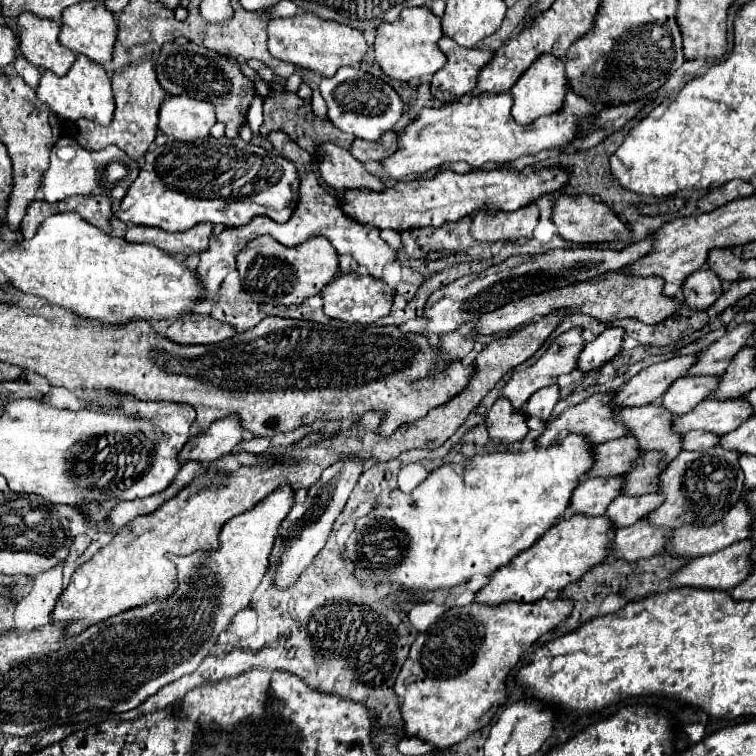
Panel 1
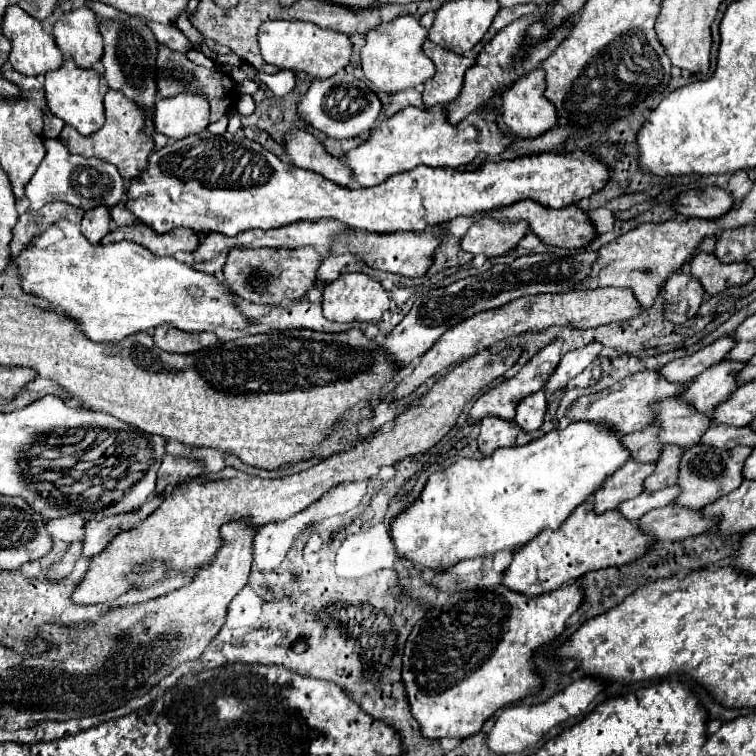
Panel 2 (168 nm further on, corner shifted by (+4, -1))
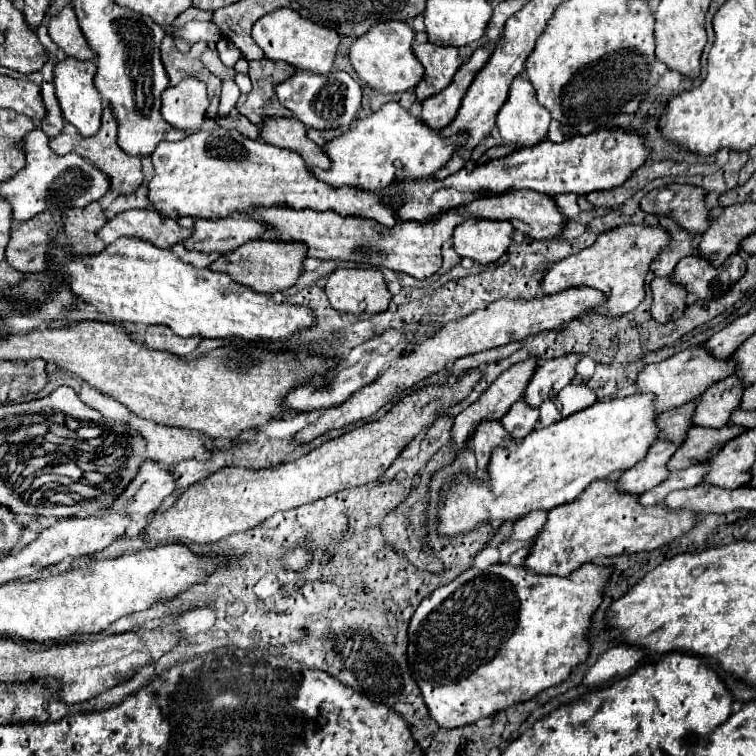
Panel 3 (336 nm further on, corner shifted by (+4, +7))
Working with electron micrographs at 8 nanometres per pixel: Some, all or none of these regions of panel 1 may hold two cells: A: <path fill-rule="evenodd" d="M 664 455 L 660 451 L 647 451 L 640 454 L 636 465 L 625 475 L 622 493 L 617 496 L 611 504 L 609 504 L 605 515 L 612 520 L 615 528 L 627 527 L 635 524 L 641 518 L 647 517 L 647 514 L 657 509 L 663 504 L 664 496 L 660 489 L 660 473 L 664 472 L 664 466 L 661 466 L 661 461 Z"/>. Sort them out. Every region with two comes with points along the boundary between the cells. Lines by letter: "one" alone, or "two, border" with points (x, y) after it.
A: two, border (657, 492), (648, 492), (641, 495), (621, 493)

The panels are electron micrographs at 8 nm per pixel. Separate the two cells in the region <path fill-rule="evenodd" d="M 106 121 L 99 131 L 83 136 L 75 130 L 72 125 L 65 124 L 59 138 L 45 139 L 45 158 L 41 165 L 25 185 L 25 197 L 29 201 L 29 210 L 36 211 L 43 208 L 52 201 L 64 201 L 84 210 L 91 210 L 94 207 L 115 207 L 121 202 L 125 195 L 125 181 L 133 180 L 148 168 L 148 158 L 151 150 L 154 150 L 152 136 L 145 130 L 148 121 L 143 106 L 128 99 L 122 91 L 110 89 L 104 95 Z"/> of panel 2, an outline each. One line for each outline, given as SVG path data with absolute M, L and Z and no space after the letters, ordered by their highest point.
M110 89L104 95L106 121L99 131L83 136L72 125L65 124L59 135L61 143L67 147L69 153L83 155L83 157L99 157L113 163L119 169L119 174L127 180L133 180L148 168L148 158L154 150L152 136L145 130L148 121L143 106L128 99L122 91Z
M46 138L45 139L45 158L43 159L43 162L41 165L38 165L38 169L35 171L35 174L33 174L33 177L31 177L30 181L28 181L27 185L25 185L25 197L29 201L29 210L36 211L38 209L43 208L47 204L51 204L52 201L64 201L65 203L69 203L69 205L74 205L75 207L79 207L80 209L84 210L91 210L94 209L94 207L115 207L115 205L119 204L121 202L121 199L123 199L123 195L125 195L125 189L123 189L125 185L126 179L122 177L121 174L119 174L119 169L113 163L110 163L110 161L100 159L99 157L83 157L83 155L78 155L74 153L69 153L69 150L63 143L61 143L61 140L59 138Z

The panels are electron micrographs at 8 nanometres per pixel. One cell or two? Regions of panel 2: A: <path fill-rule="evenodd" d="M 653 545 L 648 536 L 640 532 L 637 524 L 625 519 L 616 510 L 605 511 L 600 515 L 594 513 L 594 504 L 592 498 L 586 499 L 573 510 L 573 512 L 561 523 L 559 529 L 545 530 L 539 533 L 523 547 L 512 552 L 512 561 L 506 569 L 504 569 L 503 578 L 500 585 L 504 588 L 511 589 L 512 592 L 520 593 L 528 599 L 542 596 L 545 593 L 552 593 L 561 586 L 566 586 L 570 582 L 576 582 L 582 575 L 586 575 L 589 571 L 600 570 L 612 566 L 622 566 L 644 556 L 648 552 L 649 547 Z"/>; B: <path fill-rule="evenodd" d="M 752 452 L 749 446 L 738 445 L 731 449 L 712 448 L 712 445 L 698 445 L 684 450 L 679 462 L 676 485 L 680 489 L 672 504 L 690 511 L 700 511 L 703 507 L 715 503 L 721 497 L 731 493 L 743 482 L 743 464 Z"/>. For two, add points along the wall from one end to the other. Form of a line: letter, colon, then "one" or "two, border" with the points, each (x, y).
A: one
B: one

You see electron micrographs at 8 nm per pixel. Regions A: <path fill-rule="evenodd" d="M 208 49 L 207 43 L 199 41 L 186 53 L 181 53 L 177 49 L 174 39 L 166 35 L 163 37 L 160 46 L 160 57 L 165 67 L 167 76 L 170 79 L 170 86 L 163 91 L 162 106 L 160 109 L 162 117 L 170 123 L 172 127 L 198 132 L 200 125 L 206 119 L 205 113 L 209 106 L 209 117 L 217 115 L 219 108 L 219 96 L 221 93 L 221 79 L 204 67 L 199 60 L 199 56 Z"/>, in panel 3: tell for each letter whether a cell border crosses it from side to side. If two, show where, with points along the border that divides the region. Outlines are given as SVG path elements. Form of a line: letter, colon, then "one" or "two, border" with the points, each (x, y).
A: two, border (170, 86), (176, 84), (185, 76), (195, 76), (203, 82), (207, 90), (209, 105)

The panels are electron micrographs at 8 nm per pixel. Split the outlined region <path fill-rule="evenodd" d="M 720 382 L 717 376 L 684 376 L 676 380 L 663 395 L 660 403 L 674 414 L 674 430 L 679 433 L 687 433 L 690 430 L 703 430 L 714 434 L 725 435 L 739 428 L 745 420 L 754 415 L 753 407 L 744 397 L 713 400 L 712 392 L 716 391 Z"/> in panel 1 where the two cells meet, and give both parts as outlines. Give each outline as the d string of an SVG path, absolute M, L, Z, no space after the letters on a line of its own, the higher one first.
M684 376L676 380L660 403L676 416L693 411L702 400L711 397L720 382L717 376Z
M708 397L693 411L674 417L674 430L679 433L703 430L725 435L739 428L752 415L753 407L744 397L727 400L713 400Z

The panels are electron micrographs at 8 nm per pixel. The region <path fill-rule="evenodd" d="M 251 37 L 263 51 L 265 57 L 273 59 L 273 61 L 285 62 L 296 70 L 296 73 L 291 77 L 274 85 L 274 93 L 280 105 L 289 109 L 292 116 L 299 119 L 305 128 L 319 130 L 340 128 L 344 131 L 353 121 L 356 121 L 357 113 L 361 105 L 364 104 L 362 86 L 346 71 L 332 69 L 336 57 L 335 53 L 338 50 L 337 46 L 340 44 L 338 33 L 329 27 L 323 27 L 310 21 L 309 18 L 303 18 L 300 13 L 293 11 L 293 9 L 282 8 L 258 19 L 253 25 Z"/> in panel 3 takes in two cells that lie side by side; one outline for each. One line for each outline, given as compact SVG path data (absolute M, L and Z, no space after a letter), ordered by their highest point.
M290 8L278 9L258 19L253 25L251 37L268 59L292 65L296 72L308 71L316 75L326 75L333 70L335 53L340 44L340 36L334 30L303 18Z
M332 70L326 75L299 71L285 81L274 85L274 93L280 105L291 111L305 128L331 130L346 128L356 121L357 113L364 104L362 86L346 71Z

